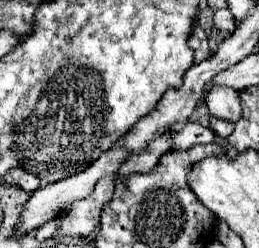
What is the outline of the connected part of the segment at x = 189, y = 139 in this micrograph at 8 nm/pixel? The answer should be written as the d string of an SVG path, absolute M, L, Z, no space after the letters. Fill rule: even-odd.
M186 122L186 126L174 134L174 150L184 150L194 144L206 144L206 142L210 144L214 140L216 140L216 134L210 128L198 122Z

